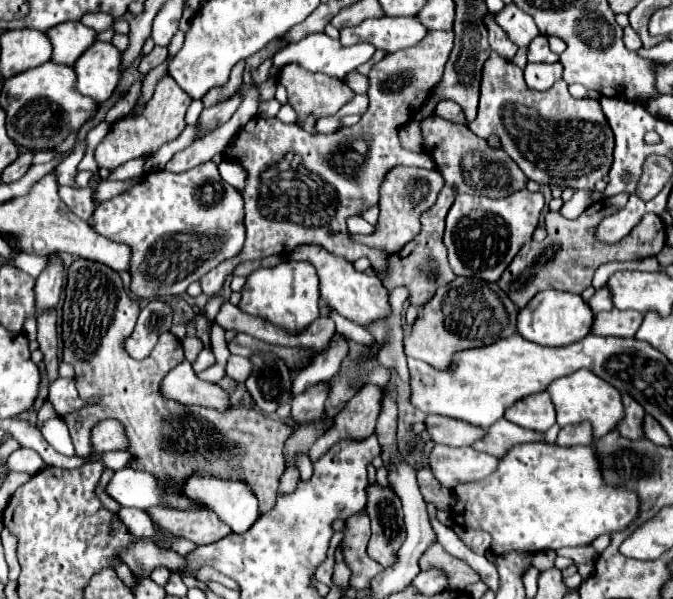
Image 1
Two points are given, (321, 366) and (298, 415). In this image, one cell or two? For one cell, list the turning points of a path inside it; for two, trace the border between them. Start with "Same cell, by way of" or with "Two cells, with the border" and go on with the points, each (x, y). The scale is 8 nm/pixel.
Two cells, with the border (292, 397), (295, 397), (297, 394), (304, 393), (305, 390), (308, 390), (312, 385), (316, 385), (317, 382), (329, 382)

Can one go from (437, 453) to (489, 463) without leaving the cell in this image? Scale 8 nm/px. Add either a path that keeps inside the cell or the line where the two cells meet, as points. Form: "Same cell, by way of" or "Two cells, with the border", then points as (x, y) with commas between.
Same cell, by way of (462, 466)

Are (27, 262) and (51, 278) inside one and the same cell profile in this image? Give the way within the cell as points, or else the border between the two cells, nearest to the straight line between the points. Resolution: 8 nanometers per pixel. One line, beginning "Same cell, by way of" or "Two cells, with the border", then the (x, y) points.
Two cells, with the border (36, 279), (39, 278), (39, 276), (46, 270), (46, 267), (49, 267), (50, 255)

